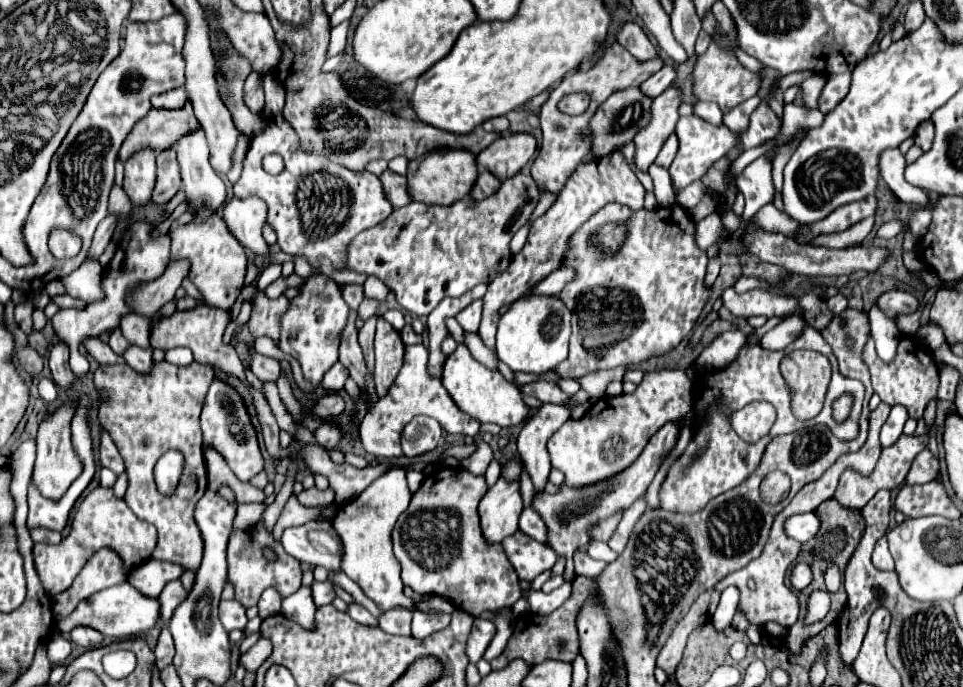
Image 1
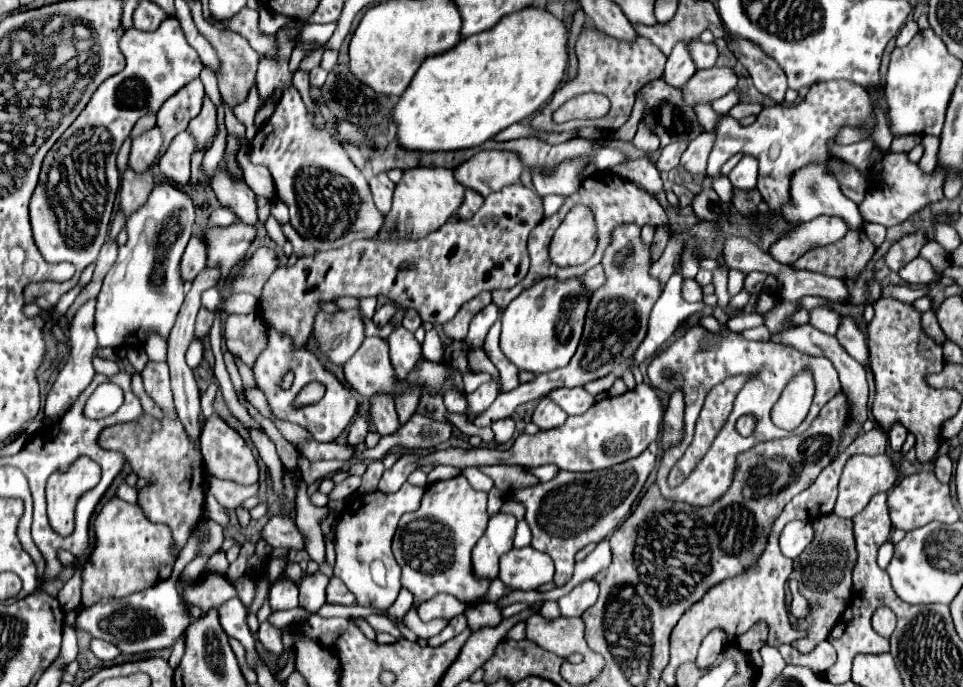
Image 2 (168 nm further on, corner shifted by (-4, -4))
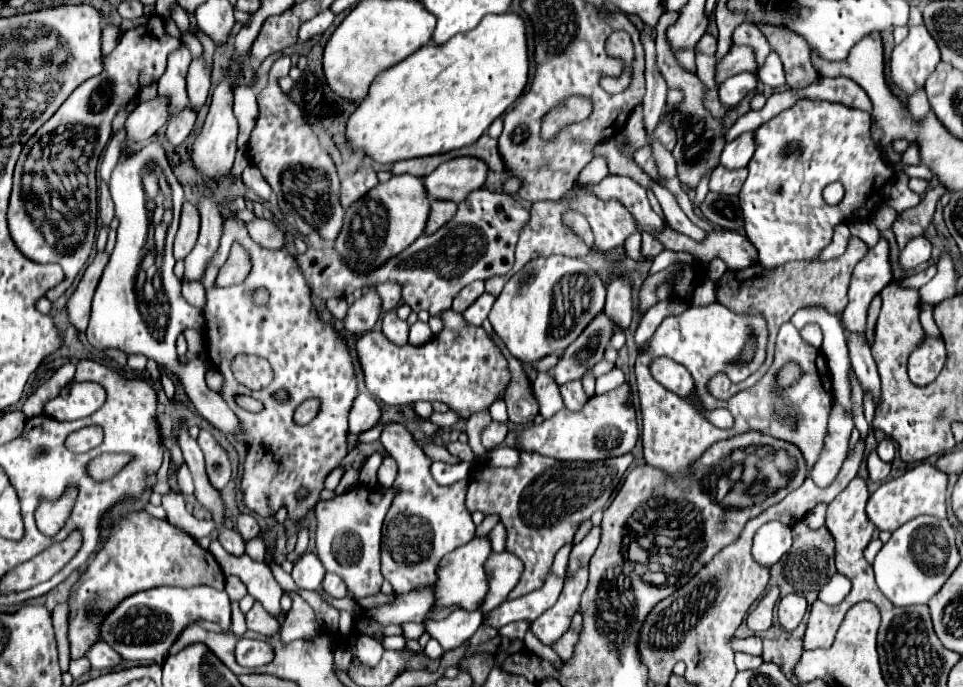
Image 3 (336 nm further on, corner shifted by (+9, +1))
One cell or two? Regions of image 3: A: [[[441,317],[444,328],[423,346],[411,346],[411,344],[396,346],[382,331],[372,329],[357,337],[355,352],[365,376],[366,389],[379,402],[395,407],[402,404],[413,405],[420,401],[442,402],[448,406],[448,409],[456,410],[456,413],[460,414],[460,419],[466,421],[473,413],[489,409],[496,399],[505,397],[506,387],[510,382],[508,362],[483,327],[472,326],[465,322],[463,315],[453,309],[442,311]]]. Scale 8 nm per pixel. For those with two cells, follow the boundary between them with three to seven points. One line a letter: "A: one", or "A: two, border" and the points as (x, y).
A: one

